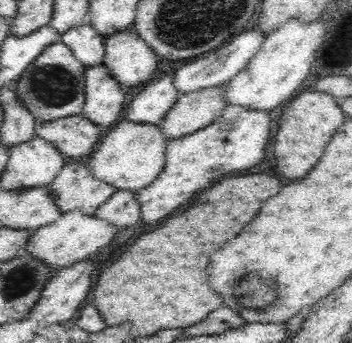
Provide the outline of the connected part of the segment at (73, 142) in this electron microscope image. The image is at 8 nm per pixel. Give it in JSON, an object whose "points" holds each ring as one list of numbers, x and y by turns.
{"points":[[80,116,64,117,47,123,37,121,36,134,50,141,65,157,90,155,102,138,102,129,90,119]]}

